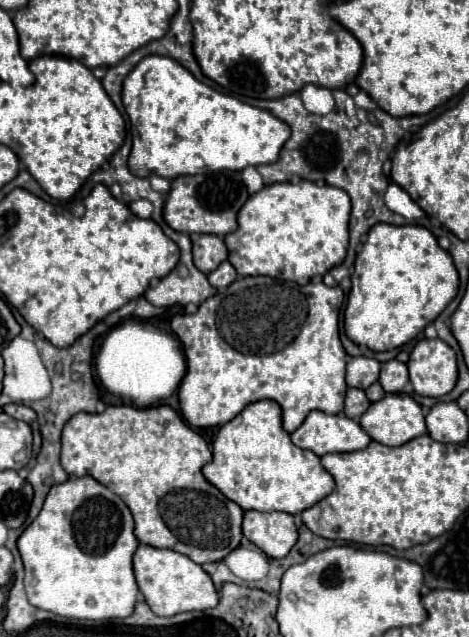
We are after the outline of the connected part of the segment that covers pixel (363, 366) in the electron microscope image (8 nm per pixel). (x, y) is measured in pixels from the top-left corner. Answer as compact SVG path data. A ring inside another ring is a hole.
M355 356L347 362L347 386L351 388L369 388L379 378L381 364L367 356Z

